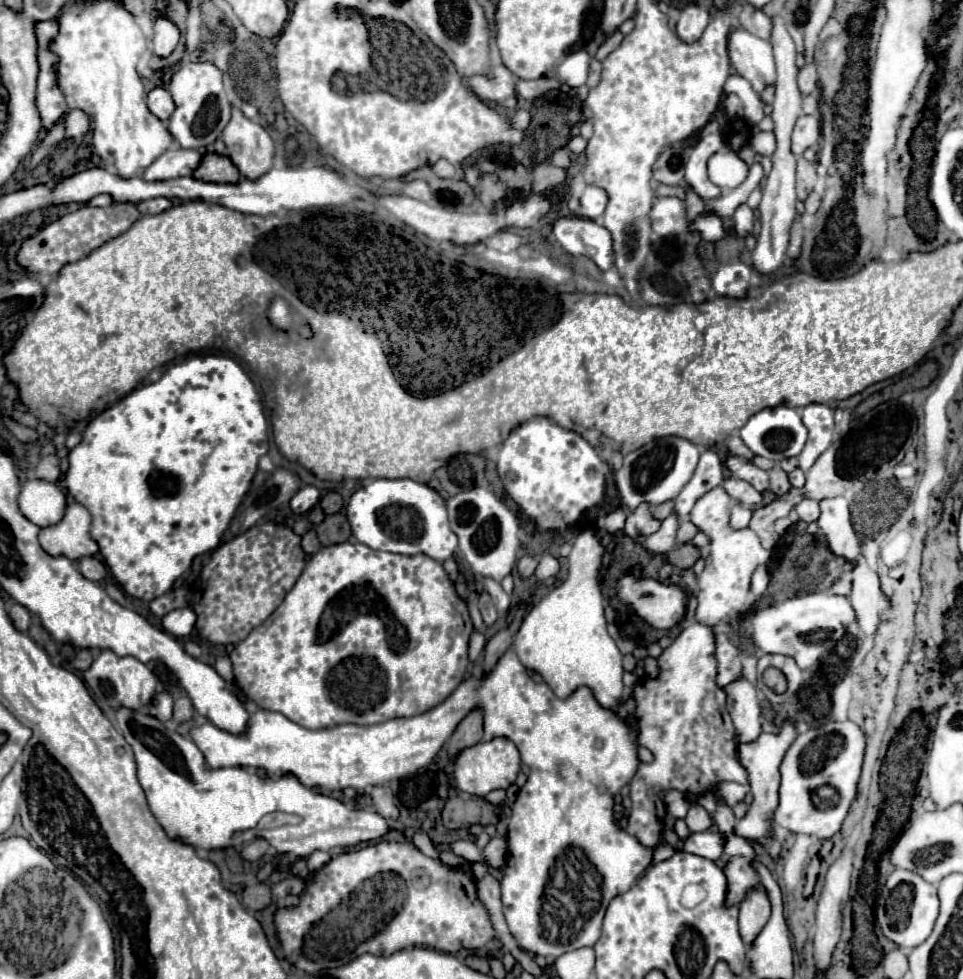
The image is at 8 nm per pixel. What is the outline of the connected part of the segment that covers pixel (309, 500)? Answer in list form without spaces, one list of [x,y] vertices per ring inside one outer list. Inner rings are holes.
[[[304,485],[290,499],[290,509],[294,513],[306,513],[306,511],[310,511],[318,503],[318,499],[320,499],[320,491],[316,487],[312,487],[312,485]]]

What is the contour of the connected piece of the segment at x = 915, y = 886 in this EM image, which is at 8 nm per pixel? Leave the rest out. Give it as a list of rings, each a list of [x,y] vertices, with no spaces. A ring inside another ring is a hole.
[[[906,869],[892,871],[880,891],[880,901],[874,907],[874,919],[880,925],[884,937],[890,939],[896,947],[910,951],[928,939],[936,917],[938,917],[936,885],[924,881],[918,873]]]

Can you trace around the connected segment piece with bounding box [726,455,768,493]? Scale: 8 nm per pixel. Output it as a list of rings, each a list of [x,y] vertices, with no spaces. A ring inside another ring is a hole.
[[[734,455],[728,457],[726,465],[728,465],[728,469],[730,469],[730,473],[734,477],[740,477],[740,479],[744,479],[748,483],[754,483],[754,487],[760,493],[764,493],[768,489],[768,471],[762,471],[756,465],[748,463],[746,459],[740,459],[740,457],[734,457]]]

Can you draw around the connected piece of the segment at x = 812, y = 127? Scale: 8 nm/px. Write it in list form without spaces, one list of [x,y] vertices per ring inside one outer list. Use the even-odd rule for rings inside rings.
[[[800,117],[792,133],[792,153],[802,155],[804,149],[814,147],[820,139],[820,119],[818,117]]]

